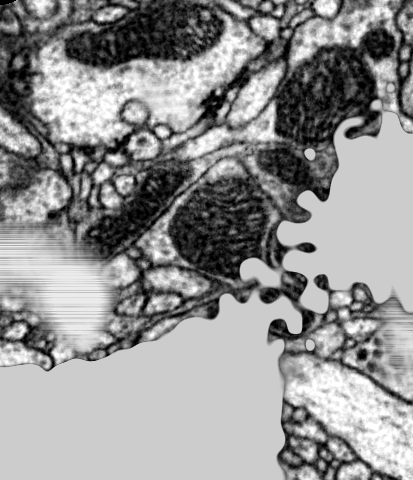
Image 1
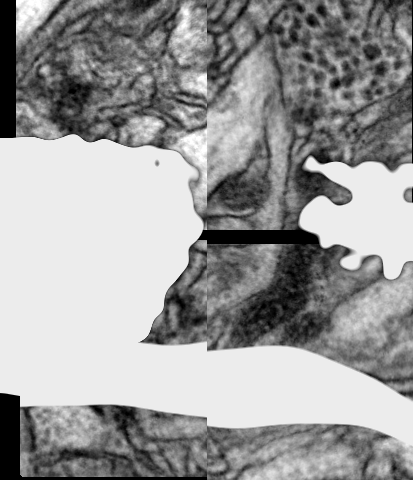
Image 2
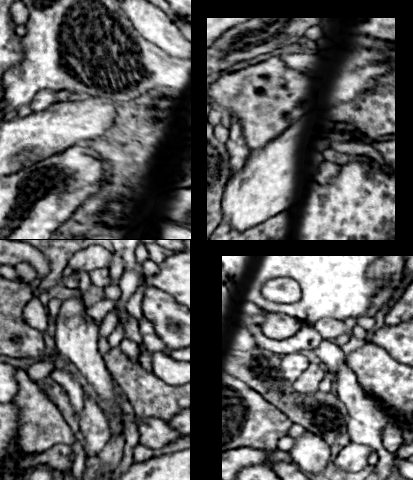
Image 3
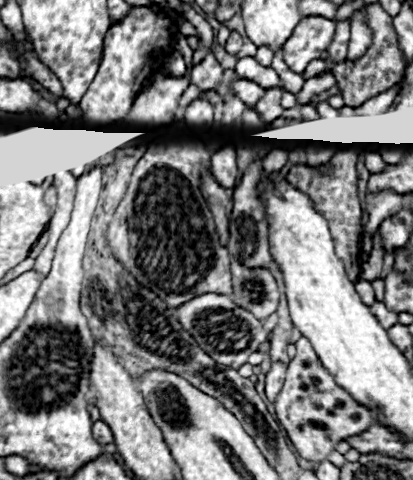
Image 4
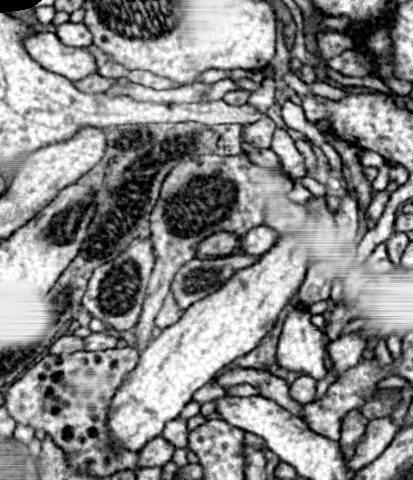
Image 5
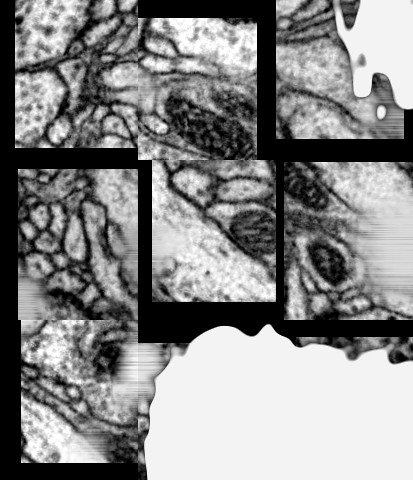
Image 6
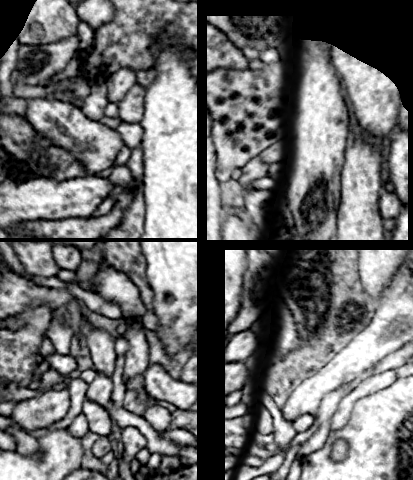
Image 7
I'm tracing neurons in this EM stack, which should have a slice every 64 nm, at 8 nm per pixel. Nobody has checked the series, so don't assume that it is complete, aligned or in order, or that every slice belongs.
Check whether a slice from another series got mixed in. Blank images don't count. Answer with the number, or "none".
none

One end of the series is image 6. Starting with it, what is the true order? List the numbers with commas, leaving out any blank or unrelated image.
6, 2, 5, 7, 4, 3, 1

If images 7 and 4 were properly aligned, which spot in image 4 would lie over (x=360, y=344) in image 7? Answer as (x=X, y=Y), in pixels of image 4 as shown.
(x=73, y=269)

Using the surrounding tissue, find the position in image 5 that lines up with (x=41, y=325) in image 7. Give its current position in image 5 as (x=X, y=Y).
(x=375, y=356)

